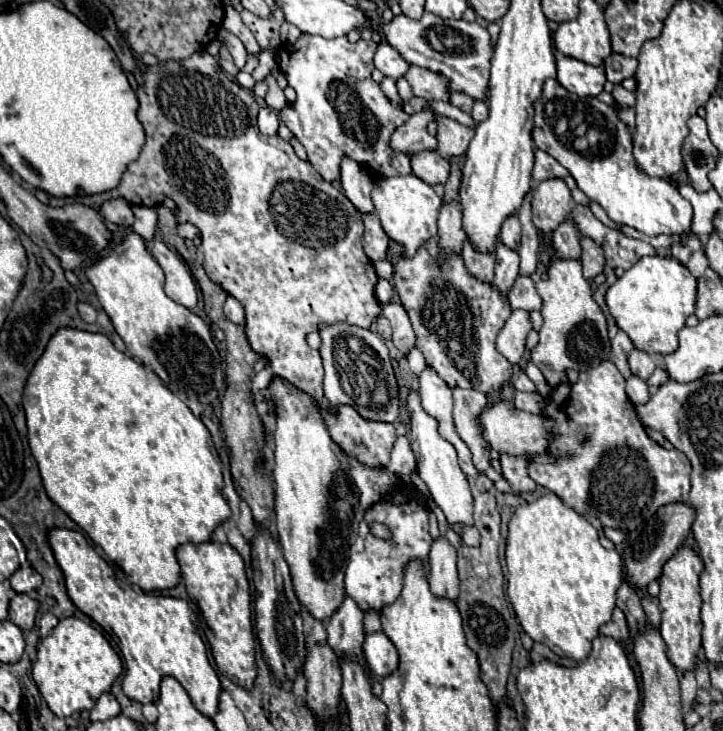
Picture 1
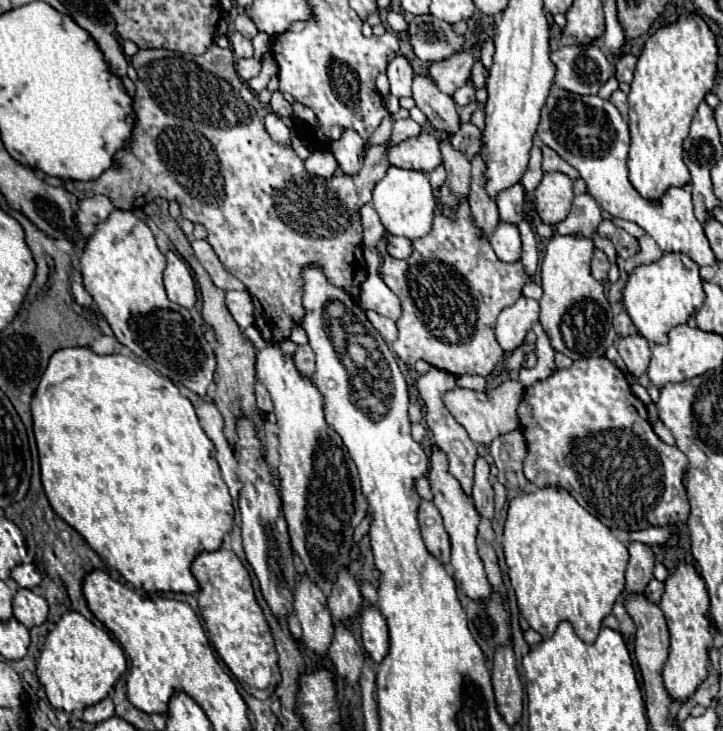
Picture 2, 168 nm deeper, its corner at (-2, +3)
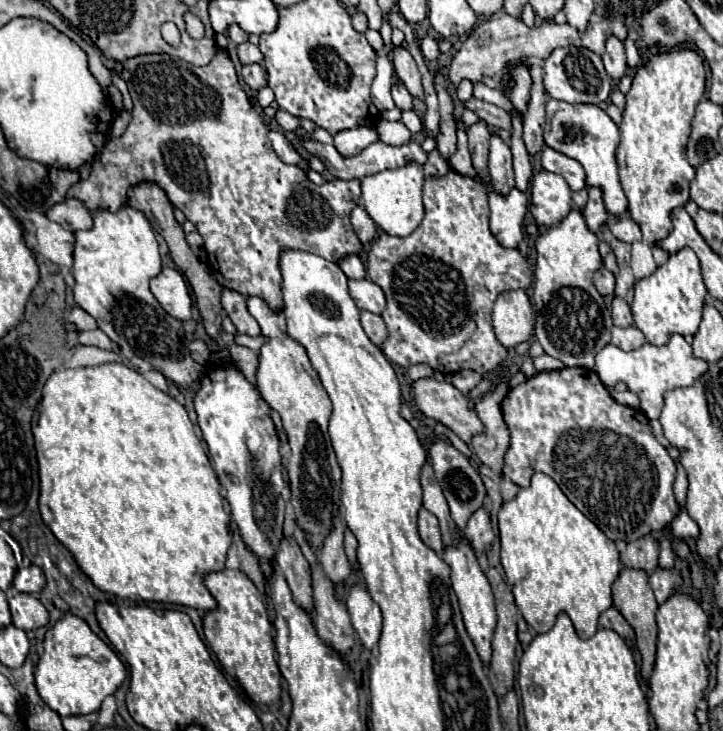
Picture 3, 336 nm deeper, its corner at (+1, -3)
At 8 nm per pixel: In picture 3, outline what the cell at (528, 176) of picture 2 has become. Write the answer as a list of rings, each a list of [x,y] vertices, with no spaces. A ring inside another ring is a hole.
[[[530,64],[530,76],[532,76],[530,100],[528,100],[528,108],[522,114],[522,118],[524,118],[526,150],[528,150],[528,154],[536,154],[544,146],[542,130],[544,130],[544,122],[546,122],[546,114],[544,114],[546,90],[544,90],[544,84],[542,84],[542,66]]]

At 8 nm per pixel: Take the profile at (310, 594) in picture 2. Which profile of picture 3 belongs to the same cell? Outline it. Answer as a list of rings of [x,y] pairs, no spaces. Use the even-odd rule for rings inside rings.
[[[282,538],[280,548],[276,550],[276,564],[280,574],[288,580],[292,596],[298,606],[312,612],[312,576],[310,576],[310,564],[300,552],[300,546],[296,540]]]

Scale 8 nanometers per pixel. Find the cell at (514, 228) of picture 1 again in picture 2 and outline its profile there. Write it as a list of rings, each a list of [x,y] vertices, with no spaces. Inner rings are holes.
[[[517,184],[505,194],[497,196],[497,206],[499,206],[499,220],[507,224],[519,224],[523,220],[523,186]]]

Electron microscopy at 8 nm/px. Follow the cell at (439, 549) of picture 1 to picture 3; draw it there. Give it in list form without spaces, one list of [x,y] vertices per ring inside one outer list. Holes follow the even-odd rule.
[[[420,508],[418,512],[418,532],[426,546],[430,546],[438,556],[442,556],[442,536],[438,536],[438,520],[434,520],[434,514],[430,514],[426,508]]]

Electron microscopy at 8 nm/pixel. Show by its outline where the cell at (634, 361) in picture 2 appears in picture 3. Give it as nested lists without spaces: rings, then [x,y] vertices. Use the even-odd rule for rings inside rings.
[[[628,326],[628,328],[612,328],[612,344],[622,348],[622,350],[634,350],[640,348],[646,342],[644,334],[636,328],[636,326]]]

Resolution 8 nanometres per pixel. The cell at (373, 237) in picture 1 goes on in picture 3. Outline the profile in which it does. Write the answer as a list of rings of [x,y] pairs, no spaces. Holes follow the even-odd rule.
[[[360,204],[350,212],[350,222],[352,222],[354,232],[358,234],[360,242],[364,246],[368,246],[370,240],[374,238],[374,234],[376,234],[376,224],[374,224],[374,220],[368,216],[368,212]]]

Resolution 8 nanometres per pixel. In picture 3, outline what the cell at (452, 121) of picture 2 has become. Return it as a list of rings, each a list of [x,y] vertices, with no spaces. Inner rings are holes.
[[[396,46],[392,62],[394,62],[394,70],[396,70],[398,78],[404,82],[408,92],[414,98],[424,100],[424,90],[422,90],[422,84],[420,84],[420,72],[418,72],[418,66],[416,66],[414,58],[410,56],[410,52],[404,46]]]

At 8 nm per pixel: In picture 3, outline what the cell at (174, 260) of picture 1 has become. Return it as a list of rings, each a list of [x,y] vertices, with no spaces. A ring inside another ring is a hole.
[[[162,268],[158,276],[150,280],[150,292],[156,296],[160,306],[176,320],[190,320],[192,298],[186,280],[176,268]]]

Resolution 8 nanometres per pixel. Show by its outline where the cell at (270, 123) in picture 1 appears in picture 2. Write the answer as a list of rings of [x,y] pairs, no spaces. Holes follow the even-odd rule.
[[[269,112],[269,114],[265,116],[265,128],[267,128],[269,136],[271,136],[277,144],[283,144],[283,146],[289,144],[291,130],[289,130],[289,126],[287,126],[287,124],[277,116],[277,114]]]

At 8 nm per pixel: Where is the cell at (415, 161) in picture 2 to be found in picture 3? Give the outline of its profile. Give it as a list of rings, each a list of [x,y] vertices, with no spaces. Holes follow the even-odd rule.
[[[300,140],[300,144],[304,146],[306,152],[310,152],[312,156],[318,156],[324,166],[340,180],[354,180],[354,178],[364,178],[364,176],[370,176],[370,174],[376,174],[376,172],[382,172],[382,170],[388,170],[388,168],[398,168],[410,160],[416,160],[420,164],[426,162],[428,154],[420,148],[420,144],[414,144],[414,142],[408,142],[408,144],[402,144],[402,146],[388,146],[384,142],[374,142],[370,144],[370,148],[362,150],[358,156],[352,156],[352,158],[346,158],[342,156],[334,144],[322,144],[322,142],[316,142],[316,140]]]

